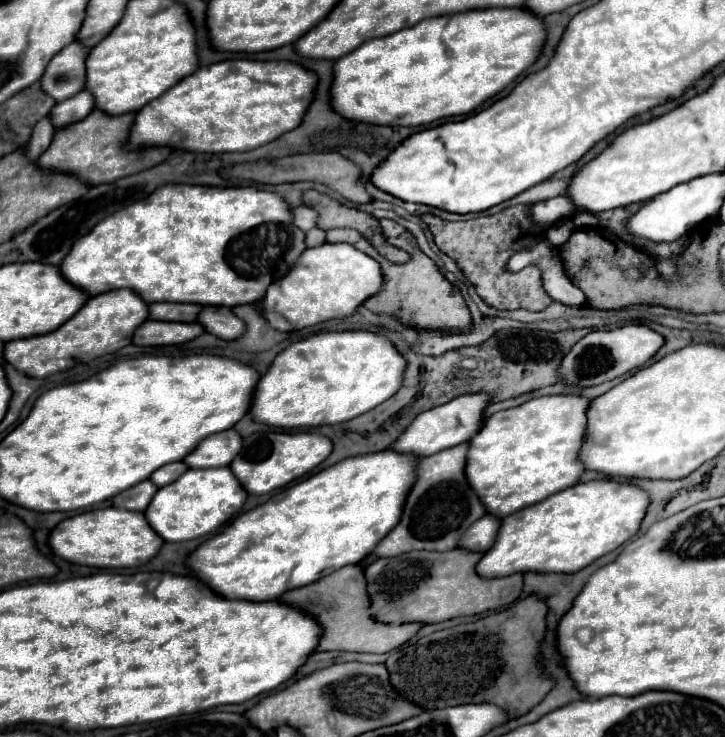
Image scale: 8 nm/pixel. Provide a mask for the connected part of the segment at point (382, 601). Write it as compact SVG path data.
M450 550L450 552L408 552L394 558L380 558L374 564L366 568L366 580L368 580L368 594L372 600L372 616L380 622L424 622L424 624L436 624L450 620L454 616L472 616L472 614L484 614L488 610L496 610L502 606L512 604L518 600L524 584L524 574L512 574L504 578L482 578L476 572L476 564L484 552L470 552L470 550Z

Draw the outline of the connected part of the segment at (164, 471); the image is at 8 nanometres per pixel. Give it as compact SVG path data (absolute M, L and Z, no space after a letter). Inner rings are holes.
M170 462L168 466L162 466L160 470L156 470L156 474L152 474L152 482L156 486L166 486L170 482L174 482L178 476L182 476L186 470L190 470L190 466L186 462Z

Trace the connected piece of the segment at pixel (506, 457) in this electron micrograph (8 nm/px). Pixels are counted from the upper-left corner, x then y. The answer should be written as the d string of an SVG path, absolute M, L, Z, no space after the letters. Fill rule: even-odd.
M580 394L542 396L518 408L496 412L484 422L484 428L480 430L476 438L472 438L472 444L470 444L468 482L472 482L472 488L476 490L476 494L480 494L480 500L484 502L484 506L488 506L488 514L500 514L502 518L506 518L564 488L574 486L580 480L584 472L580 450L586 442L590 404L592 404L592 398L586 398Z

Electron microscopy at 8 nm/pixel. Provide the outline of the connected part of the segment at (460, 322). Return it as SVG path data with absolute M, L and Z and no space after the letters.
M392 224L394 226L394 246L400 246L402 250L406 250L410 254L410 262L396 266L392 262L388 262L386 258L382 258L368 240L364 240L360 236L360 232L350 230L350 228L336 228L336 230L328 230L326 232L326 242L348 242L354 248L358 248L360 252L368 254L370 258L374 258L380 268L382 268L382 290L380 294L370 296L364 306L376 314L396 314L404 324L408 326L416 326L416 328L444 328L444 330L468 330L470 328L470 310L462 298L462 294L458 294L458 290L440 274L440 270L436 268L436 264L418 248L416 238L404 230L400 224Z

